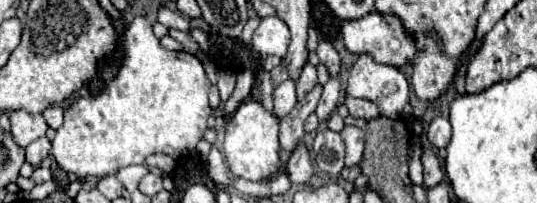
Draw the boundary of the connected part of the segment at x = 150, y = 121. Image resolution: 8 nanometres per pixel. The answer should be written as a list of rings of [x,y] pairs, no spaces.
[[[134,17],[120,39],[122,63],[104,91],[78,97],[64,107],[64,123],[56,129],[52,155],[56,163],[76,177],[108,177],[120,167],[142,165],[152,153],[180,157],[196,147],[210,117],[210,81],[202,63],[186,51],[168,51],[152,33],[146,17]]]

